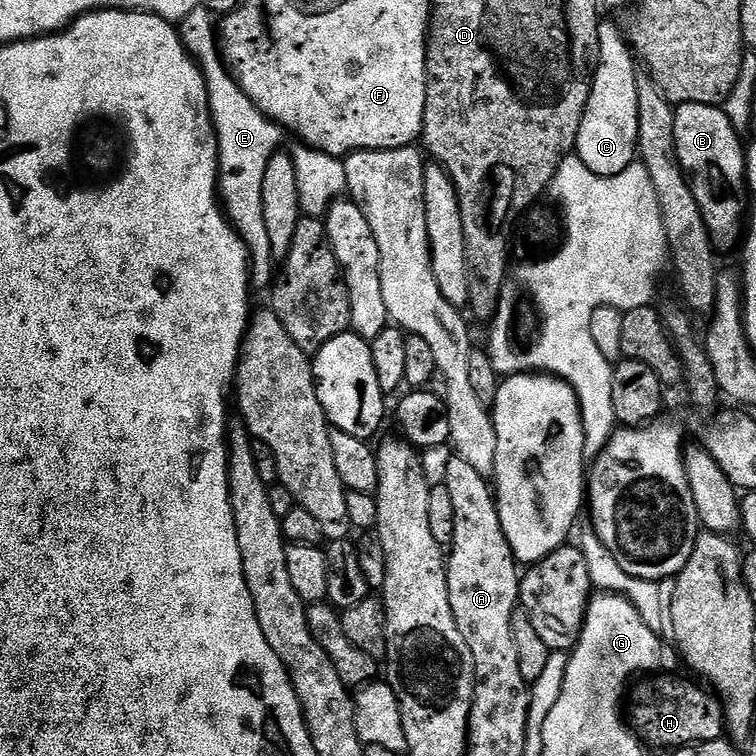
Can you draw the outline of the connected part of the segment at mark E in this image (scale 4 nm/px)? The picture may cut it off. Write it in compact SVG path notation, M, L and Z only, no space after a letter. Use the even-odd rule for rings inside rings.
M201 6L179 21L178 31L189 56L200 66L207 83L208 112L211 114L217 143L218 192L229 223L240 233L250 255L250 280L253 287L265 290L274 280L274 261L270 238L266 235L266 218L262 206L262 178L266 166L281 147L279 124L256 109L254 102L237 86L225 67L218 47L218 24L213 13Z

